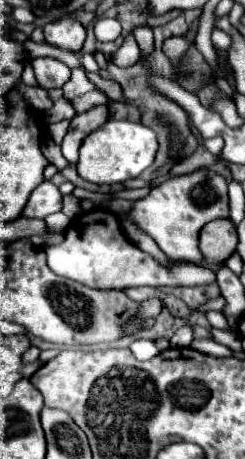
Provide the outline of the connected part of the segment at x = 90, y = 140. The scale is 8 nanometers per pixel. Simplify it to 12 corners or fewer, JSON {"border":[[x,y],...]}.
{"border":[[109,119],[79,149],[91,183],[139,177],[155,159],[151,127]]}

